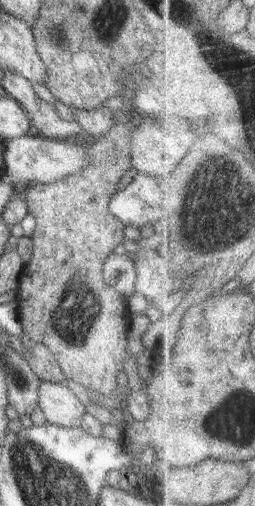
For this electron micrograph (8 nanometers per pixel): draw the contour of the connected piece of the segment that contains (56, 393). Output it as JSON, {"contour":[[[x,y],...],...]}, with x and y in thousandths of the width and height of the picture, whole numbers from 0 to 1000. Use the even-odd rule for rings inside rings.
{"contour":[[[161,753],[145,796],[184,836],[247,846],[314,846],[322,824],[341,814],[275,761],[235,755]]]}

